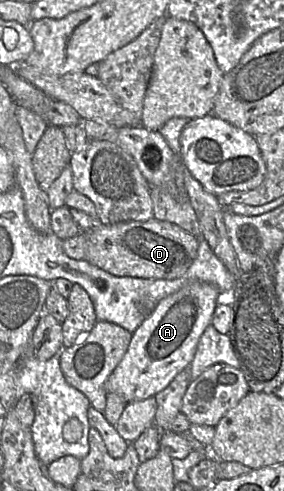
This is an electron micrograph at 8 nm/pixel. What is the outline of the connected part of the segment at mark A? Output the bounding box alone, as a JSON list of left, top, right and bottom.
[106,281,219,403]

